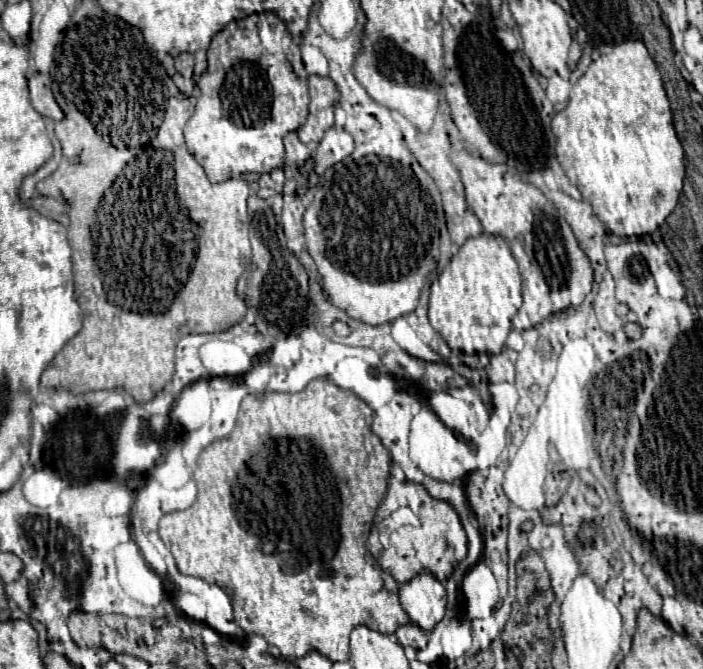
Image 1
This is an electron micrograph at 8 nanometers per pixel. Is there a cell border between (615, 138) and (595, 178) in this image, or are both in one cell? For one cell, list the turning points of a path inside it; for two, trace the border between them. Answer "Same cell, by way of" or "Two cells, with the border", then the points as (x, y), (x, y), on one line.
Same cell, by way of (612, 145), (600, 150), (601, 166)

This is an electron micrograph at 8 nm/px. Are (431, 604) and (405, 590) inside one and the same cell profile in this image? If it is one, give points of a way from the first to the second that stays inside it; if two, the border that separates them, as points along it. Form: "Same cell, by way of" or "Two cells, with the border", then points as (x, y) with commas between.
Same cell, by way of (418, 601)

